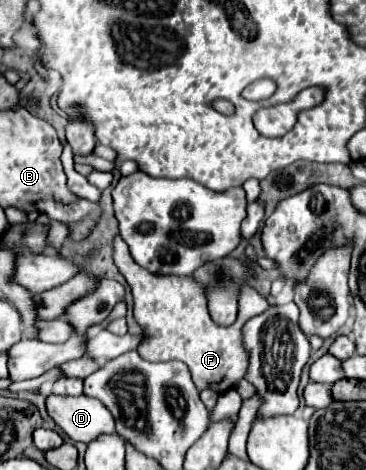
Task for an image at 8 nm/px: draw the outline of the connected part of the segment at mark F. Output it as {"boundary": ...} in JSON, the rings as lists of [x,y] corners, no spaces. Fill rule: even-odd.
{"boundary":[[[119,236],[113,238],[113,262],[127,280],[135,300],[133,314],[137,324],[143,328],[143,340],[137,346],[141,358],[149,362],[179,360],[187,364],[197,390],[205,390],[217,384],[219,394],[235,386],[245,376],[249,354],[243,346],[243,326],[249,318],[269,310],[269,302],[259,296],[253,286],[243,284],[239,288],[237,322],[225,328],[211,320],[207,308],[207,290],[201,282],[197,282],[197,278],[161,278],[149,274],[145,268],[133,262],[127,244]]]}

